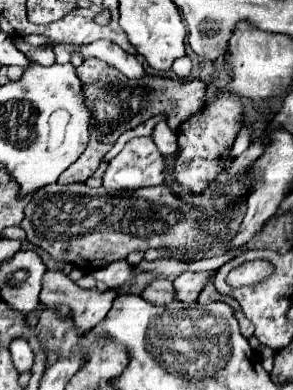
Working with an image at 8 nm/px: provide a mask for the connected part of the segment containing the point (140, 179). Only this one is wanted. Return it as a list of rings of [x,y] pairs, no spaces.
[[[150,136],[132,138],[124,150],[108,162],[104,172],[106,190],[134,190],[144,186],[164,184],[170,166],[166,158],[156,150]]]

